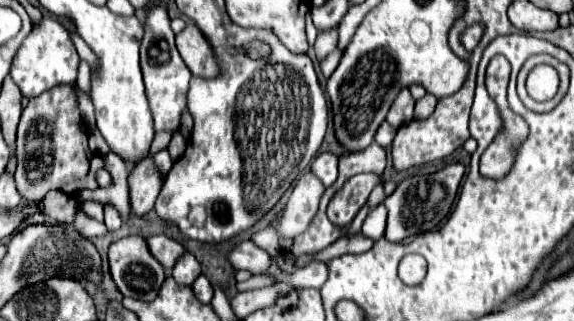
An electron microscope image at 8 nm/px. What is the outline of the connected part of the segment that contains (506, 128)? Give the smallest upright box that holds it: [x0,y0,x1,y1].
[479,109,529,179]

